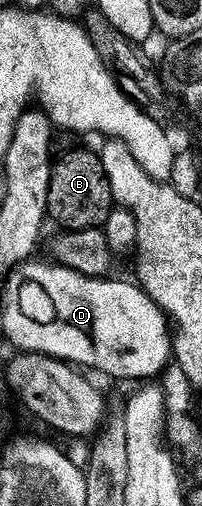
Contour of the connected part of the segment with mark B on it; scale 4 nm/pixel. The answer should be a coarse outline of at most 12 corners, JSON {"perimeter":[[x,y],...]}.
{"perimeter":[[96,150],[52,160],[47,215],[104,228],[115,206]]}

